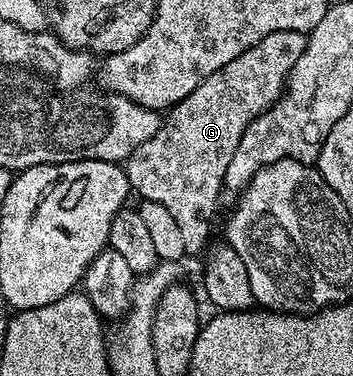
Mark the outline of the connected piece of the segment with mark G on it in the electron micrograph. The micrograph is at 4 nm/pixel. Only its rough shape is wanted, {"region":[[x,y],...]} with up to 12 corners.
{"region":[[272,33],[169,108],[124,160],[187,256],[250,122],[281,99],[306,47]]}

